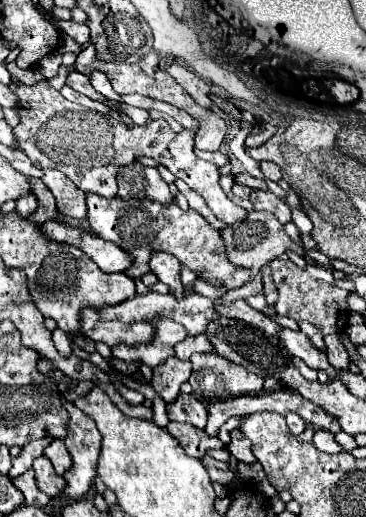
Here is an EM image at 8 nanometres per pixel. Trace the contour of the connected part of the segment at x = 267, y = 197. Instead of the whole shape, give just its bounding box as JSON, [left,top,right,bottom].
[250,190,290,224]

